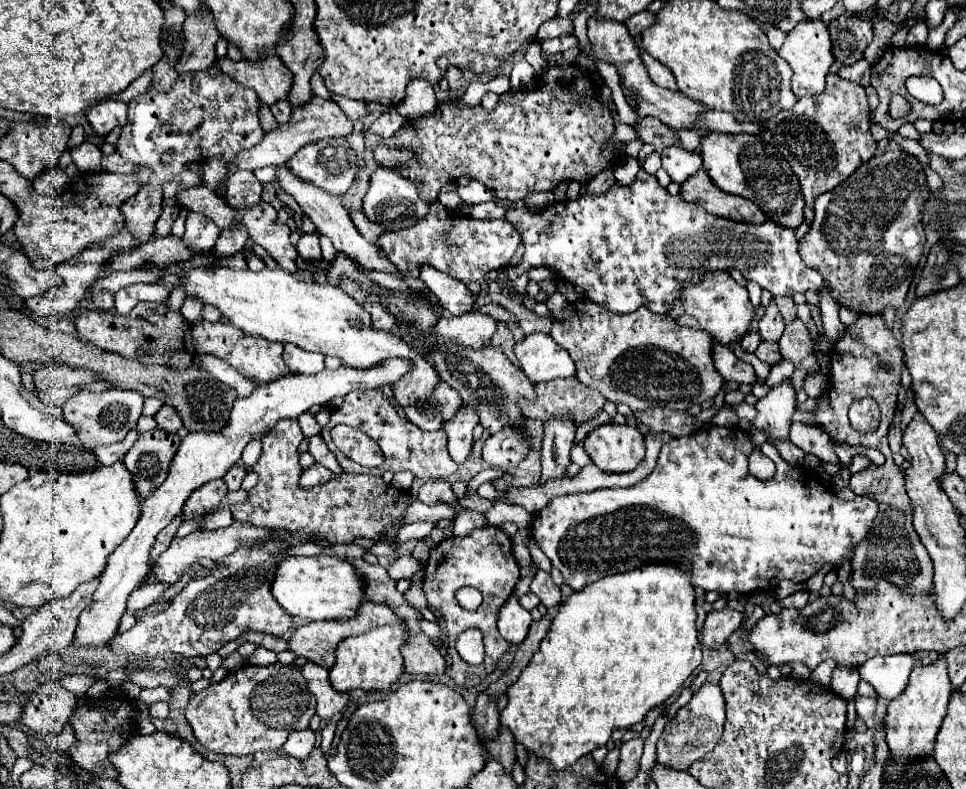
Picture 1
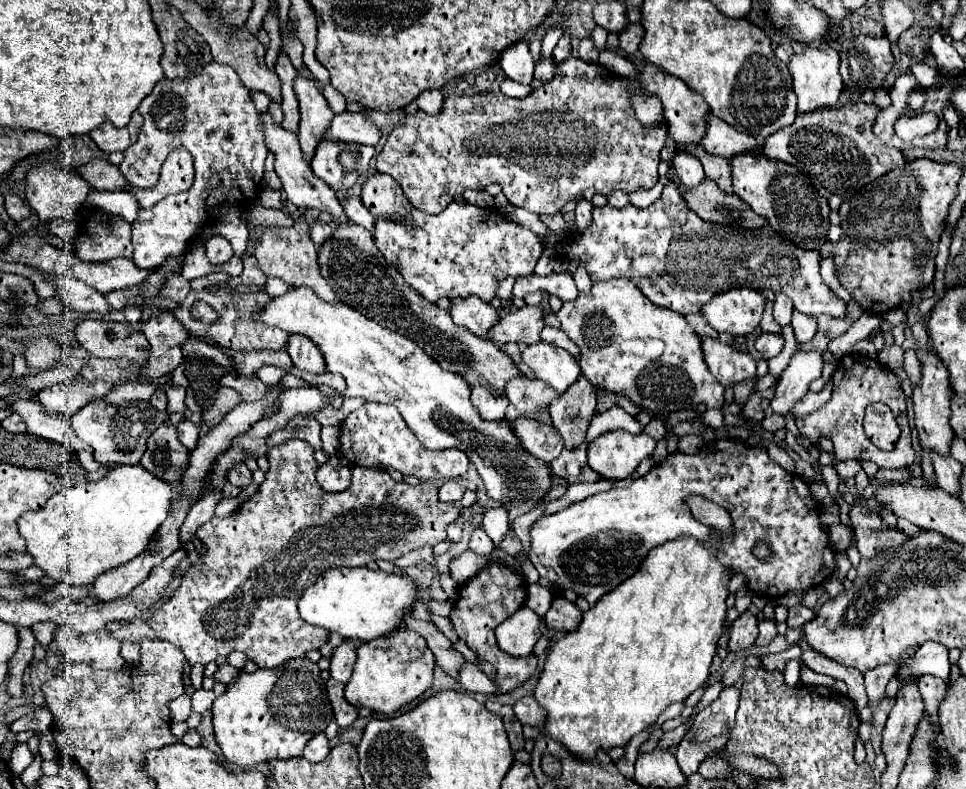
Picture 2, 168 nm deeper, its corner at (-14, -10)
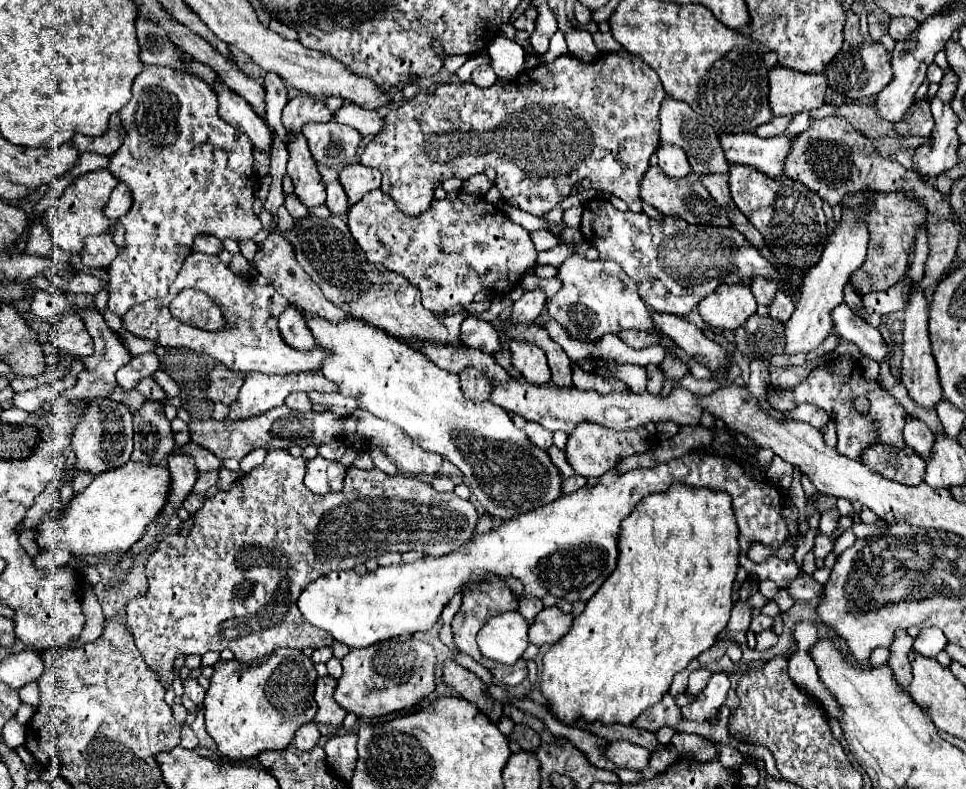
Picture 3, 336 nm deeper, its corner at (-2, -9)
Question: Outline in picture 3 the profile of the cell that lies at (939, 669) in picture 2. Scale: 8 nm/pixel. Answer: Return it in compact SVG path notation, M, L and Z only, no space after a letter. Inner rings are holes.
M924 628L914 640L914 650L922 656L936 658L946 648L946 644L948 640L940 628Z

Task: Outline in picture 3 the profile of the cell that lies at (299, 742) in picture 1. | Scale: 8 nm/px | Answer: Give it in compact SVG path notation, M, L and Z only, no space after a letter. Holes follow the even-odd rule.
M308 722L308 724L304 724L304 726L300 726L296 730L296 736L292 740L292 746L296 746L298 750L312 750L318 744L320 736L322 734L318 732L316 722Z

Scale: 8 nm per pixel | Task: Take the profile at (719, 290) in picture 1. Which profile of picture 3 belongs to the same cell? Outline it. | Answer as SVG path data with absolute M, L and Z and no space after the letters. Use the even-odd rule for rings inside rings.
M722 284L700 302L698 310L706 324L722 330L736 330L756 312L756 306L748 286Z

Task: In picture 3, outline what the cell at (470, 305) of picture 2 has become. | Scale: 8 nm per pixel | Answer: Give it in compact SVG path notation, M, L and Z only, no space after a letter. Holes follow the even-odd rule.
M476 316L464 318L462 330L460 330L460 340L462 340L462 344L484 350L488 354L496 354L498 350L502 350L498 330L490 322L484 322Z

